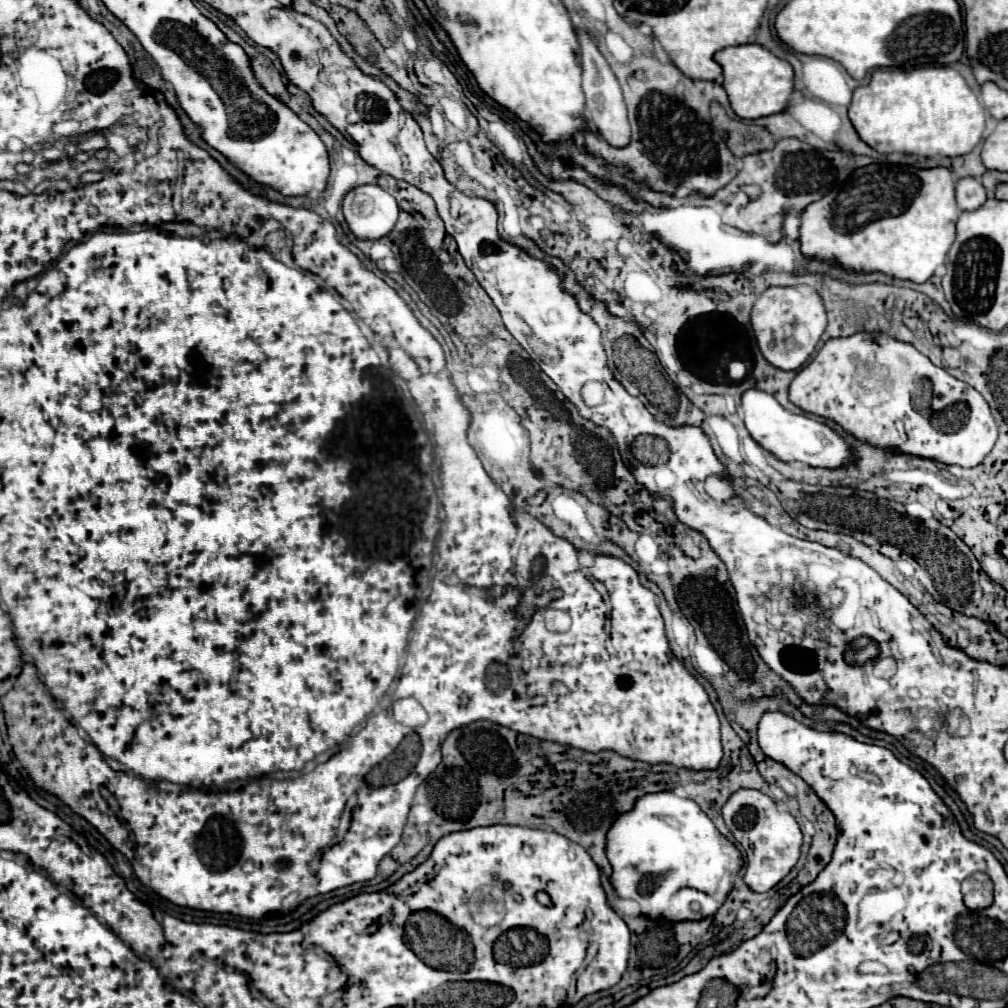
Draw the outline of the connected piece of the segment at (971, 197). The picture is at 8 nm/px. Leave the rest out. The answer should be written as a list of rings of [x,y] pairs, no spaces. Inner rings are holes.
[[[964,177],[956,185],[956,201],[962,211],[978,209],[986,201],[986,189],[978,177]]]

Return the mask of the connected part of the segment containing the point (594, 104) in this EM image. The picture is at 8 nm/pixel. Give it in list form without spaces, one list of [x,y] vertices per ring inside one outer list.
[[[576,29],[576,37],[578,37],[578,43],[580,43],[582,89],[584,89],[584,95],[586,95],[586,115],[588,115],[588,121],[602,133],[602,137],[612,147],[624,147],[630,141],[630,125],[628,125],[628,119],[626,119],[626,107],[624,107],[620,85],[618,85],[610,65],[602,57],[600,49],[592,41],[592,37],[586,31],[582,31],[582,29]]]

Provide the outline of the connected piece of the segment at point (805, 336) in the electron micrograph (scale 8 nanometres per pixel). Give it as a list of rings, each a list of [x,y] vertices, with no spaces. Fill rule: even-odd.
[[[768,287],[752,307],[752,329],[768,363],[792,371],[806,363],[826,329],[826,307],[822,297],[808,287]]]

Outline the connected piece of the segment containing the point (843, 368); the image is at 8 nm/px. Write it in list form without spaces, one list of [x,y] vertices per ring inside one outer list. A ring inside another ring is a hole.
[[[868,331],[828,339],[814,361],[810,361],[794,377],[790,385],[790,401],[808,413],[836,421],[854,437],[878,447],[896,447],[900,453],[928,457],[960,467],[974,467],[982,463],[998,439],[998,425],[990,413],[990,407],[972,385],[952,377],[942,367],[936,367],[914,345],[898,341],[890,335],[886,335],[884,345],[878,343]]]

